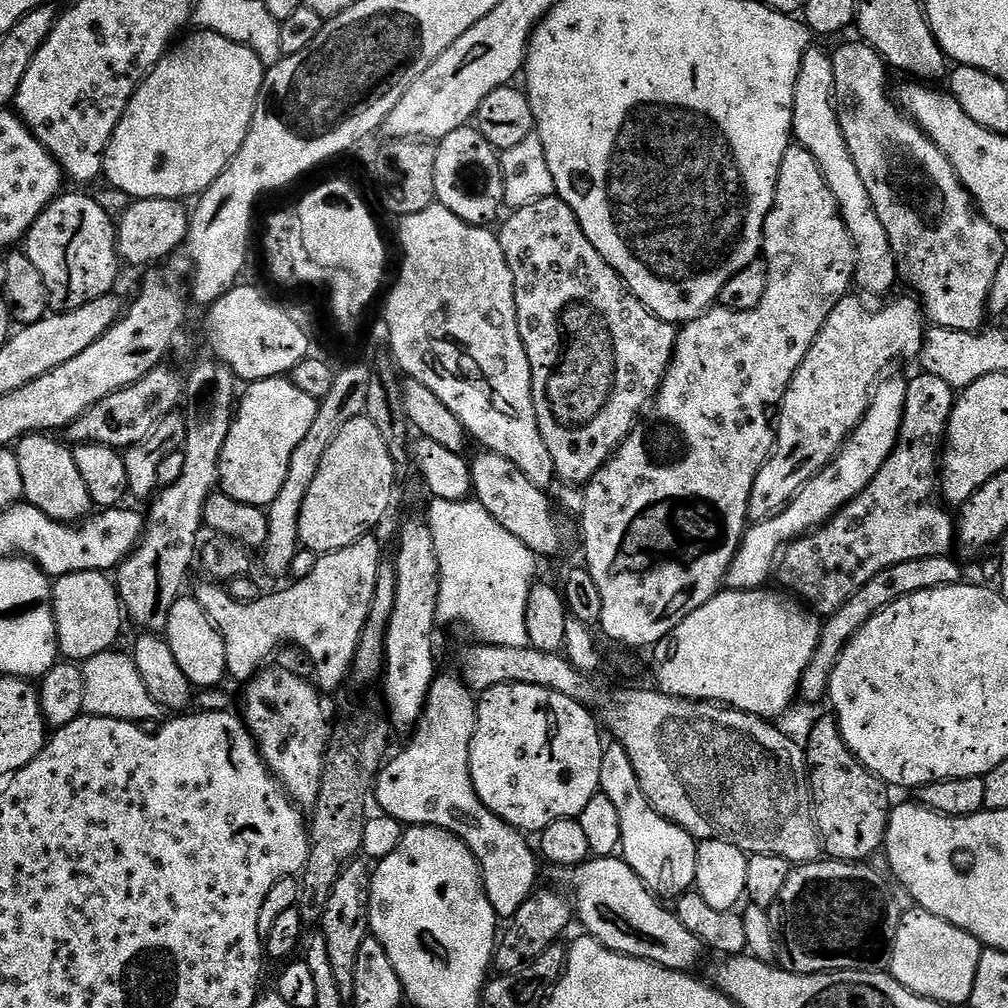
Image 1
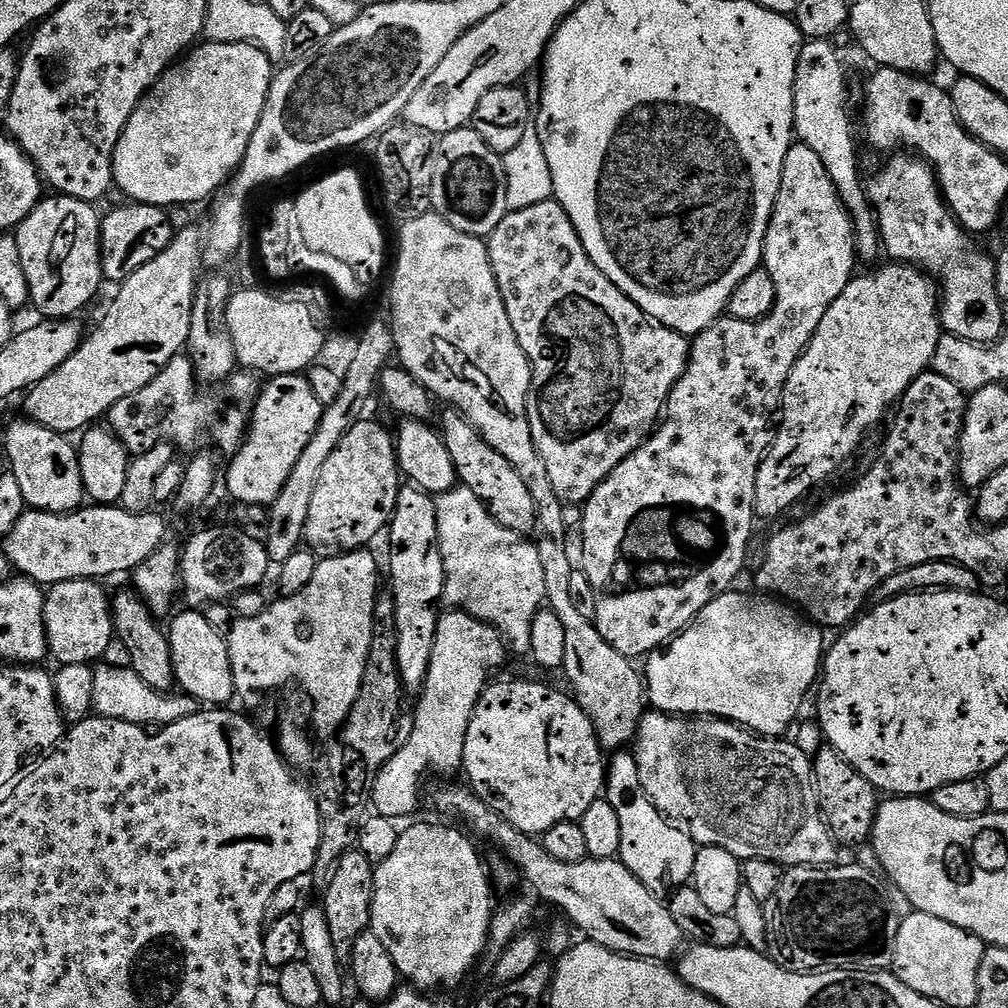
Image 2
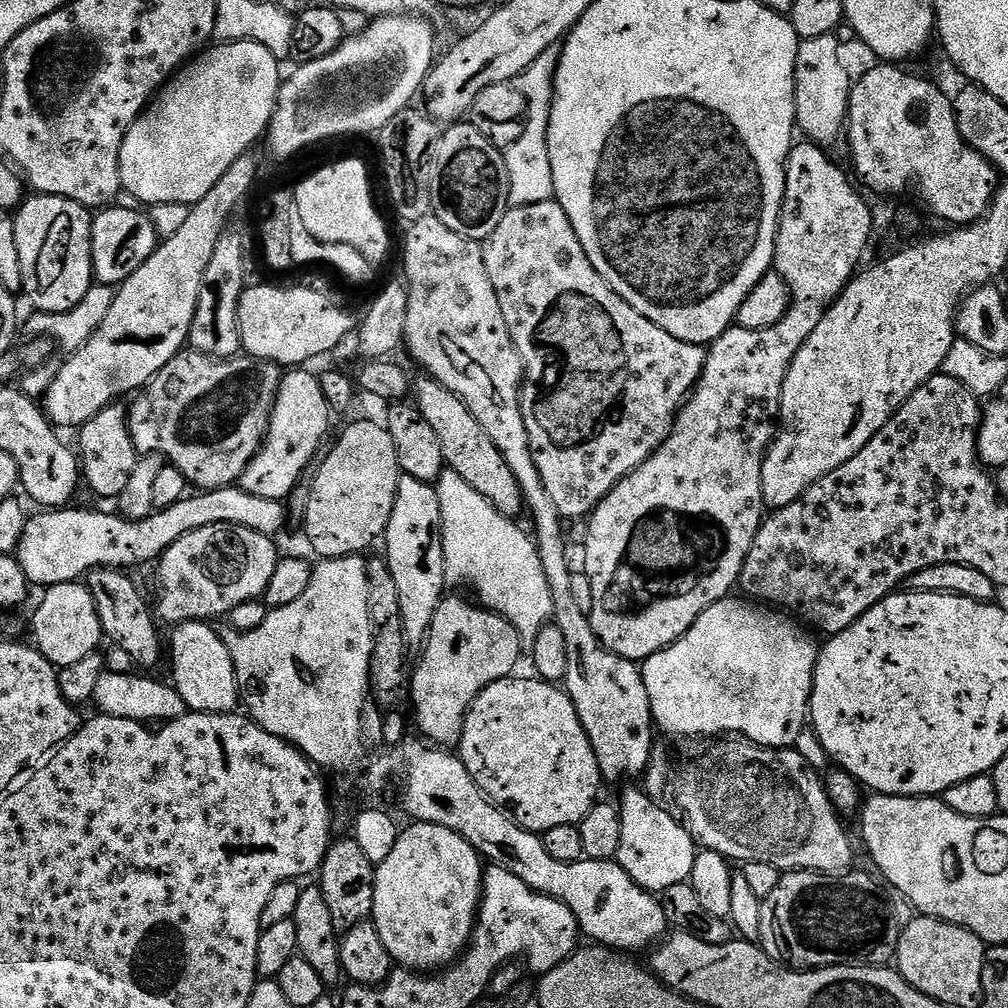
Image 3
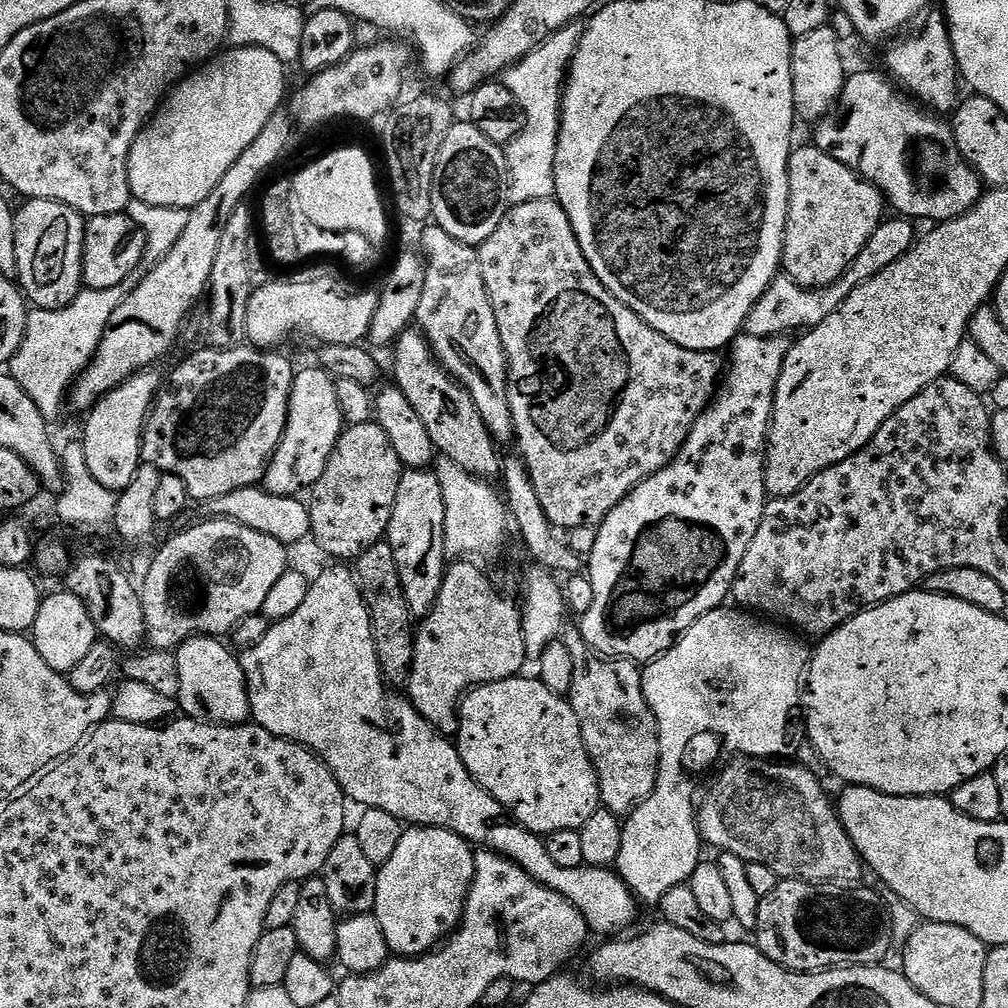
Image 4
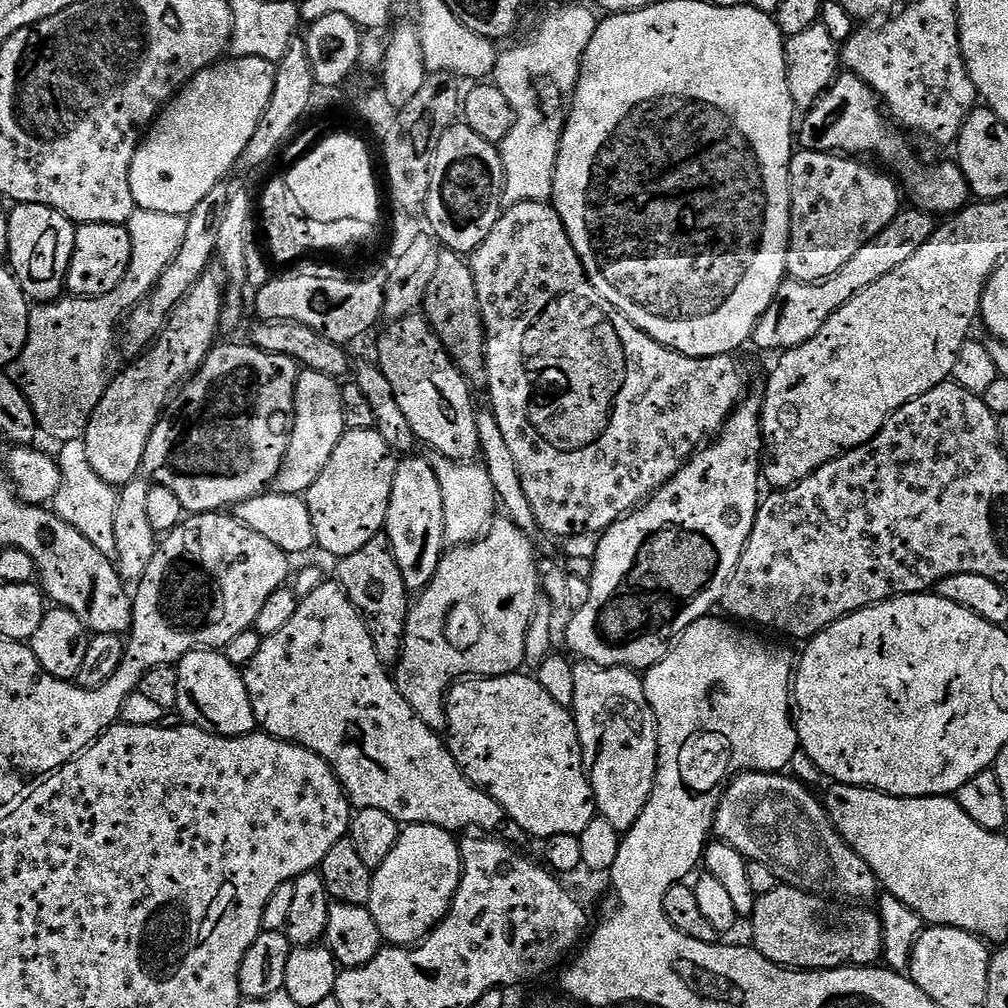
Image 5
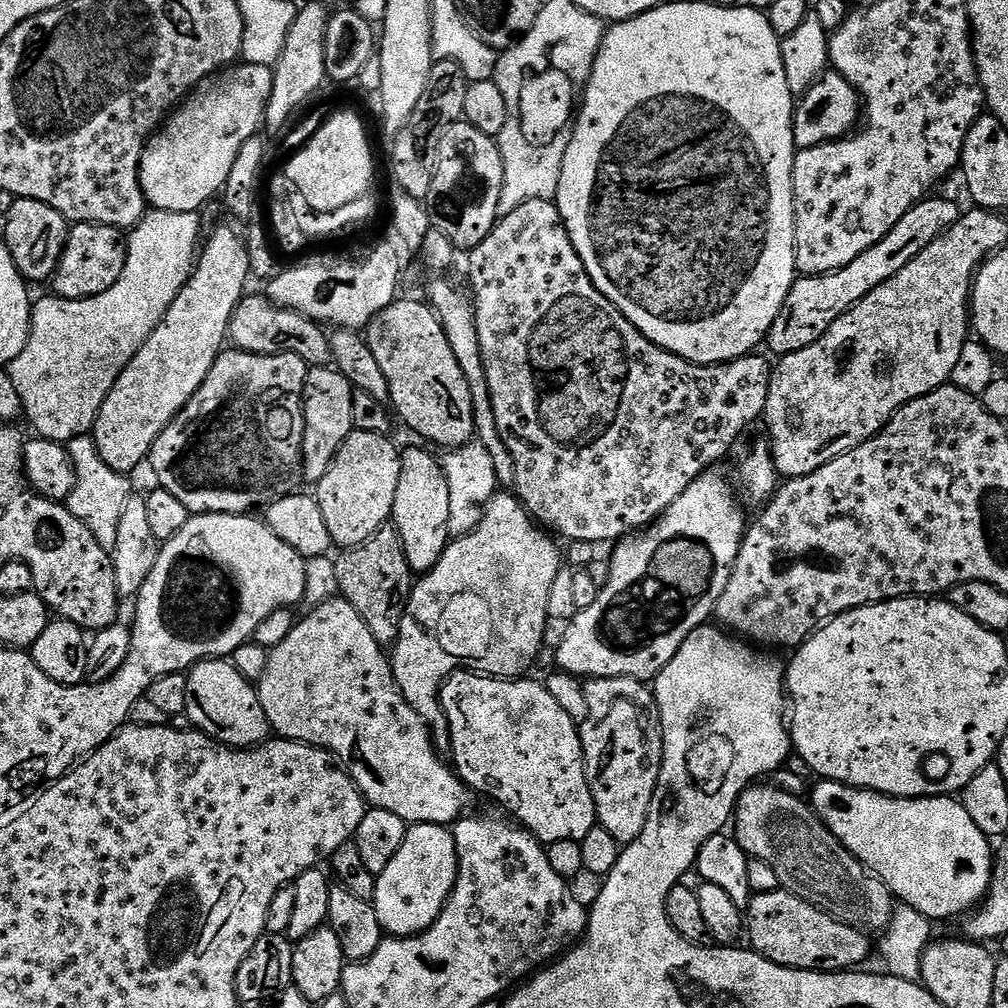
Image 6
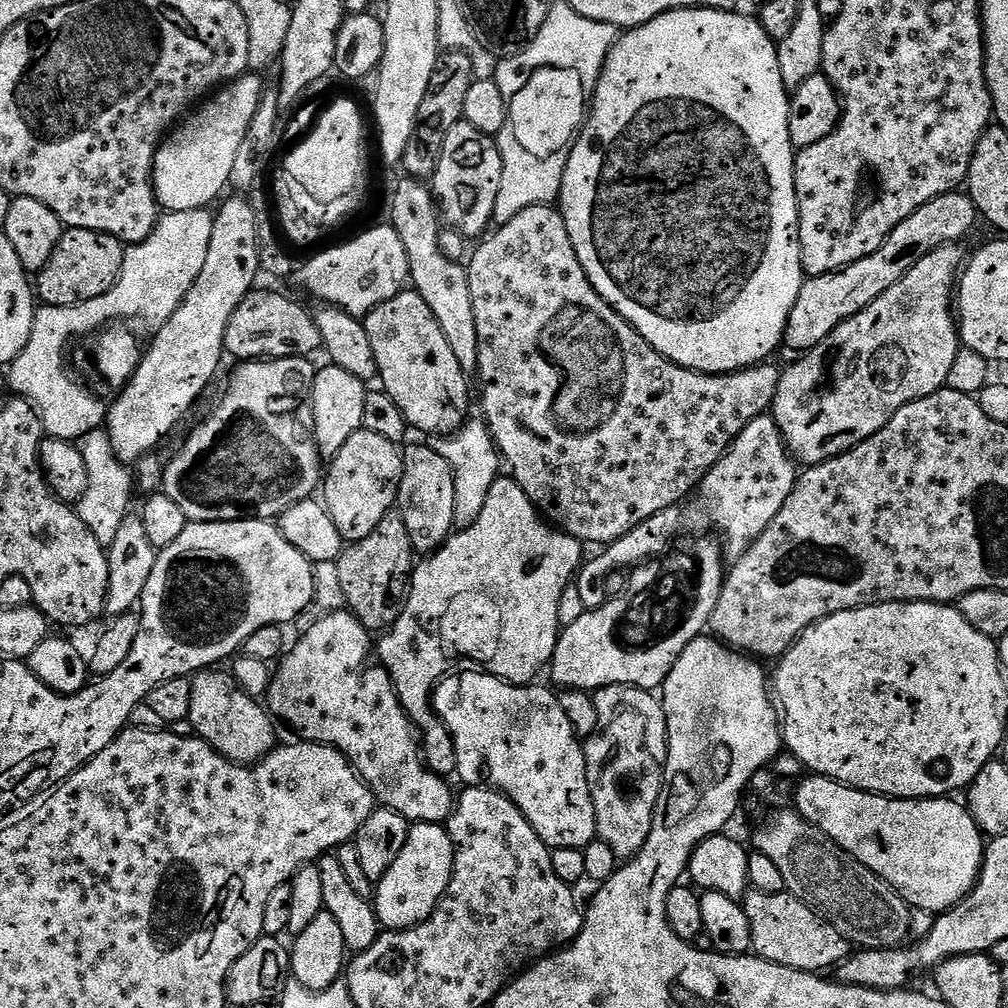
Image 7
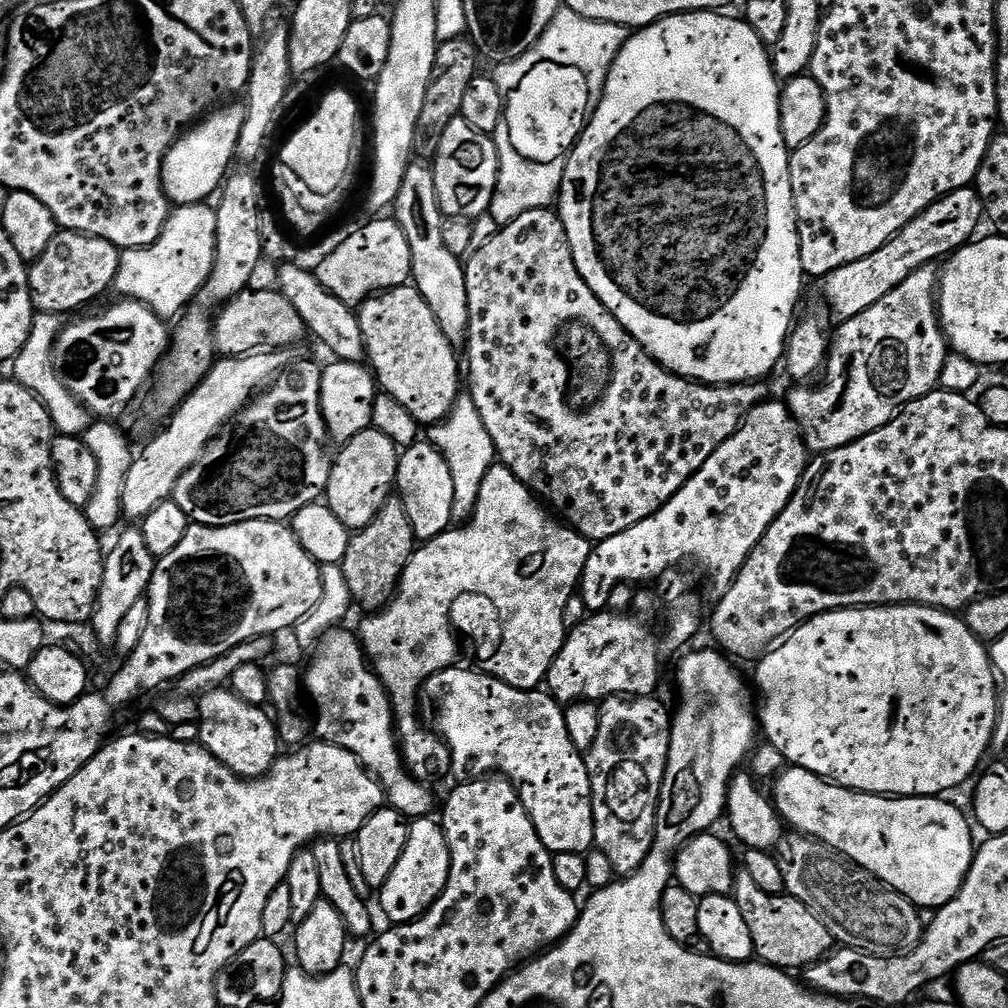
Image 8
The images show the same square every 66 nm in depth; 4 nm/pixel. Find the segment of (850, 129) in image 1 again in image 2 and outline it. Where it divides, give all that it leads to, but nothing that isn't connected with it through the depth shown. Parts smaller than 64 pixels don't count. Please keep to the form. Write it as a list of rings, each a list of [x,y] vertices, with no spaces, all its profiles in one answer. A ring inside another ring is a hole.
[[[915,154],[904,155],[908,156],[894,157],[866,184],[883,251],[887,255],[889,252],[893,261],[926,270],[929,277],[938,281],[942,293],[940,322],[947,335],[990,345],[1006,330],[1005,305],[996,289],[995,259],[980,252],[972,241],[975,239],[956,221],[932,165]]]

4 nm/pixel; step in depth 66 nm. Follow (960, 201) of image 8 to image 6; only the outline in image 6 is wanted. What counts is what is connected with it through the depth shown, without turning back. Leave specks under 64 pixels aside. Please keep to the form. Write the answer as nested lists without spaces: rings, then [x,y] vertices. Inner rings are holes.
[[[925,198],[900,219],[898,226],[894,226],[894,230],[890,230],[890,234],[882,238],[882,242],[858,254],[858,258],[854,258],[850,266],[839,268],[837,272],[828,272],[824,276],[797,278],[792,283],[790,294],[786,294],[786,302],[782,302],[782,310],[778,310],[778,318],[774,318],[774,326],[770,326],[767,351],[779,358],[798,350],[806,350],[806,346],[818,342],[818,338],[822,338],[822,334],[826,334],[826,330],[830,330],[830,326],[834,326],[838,318],[842,318],[842,314],[862,302],[862,298],[866,298],[870,290],[878,290],[882,282],[894,278],[894,274],[898,274],[898,270],[902,270],[906,262],[918,258],[918,254],[922,254],[922,250],[926,250],[930,242],[937,240],[941,232],[953,228],[961,215],[962,208],[952,200]]]

